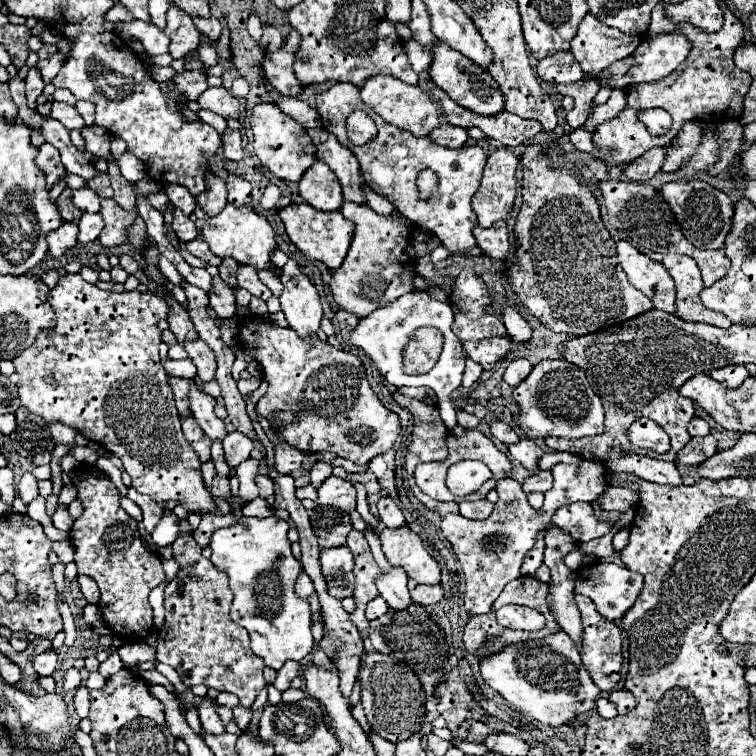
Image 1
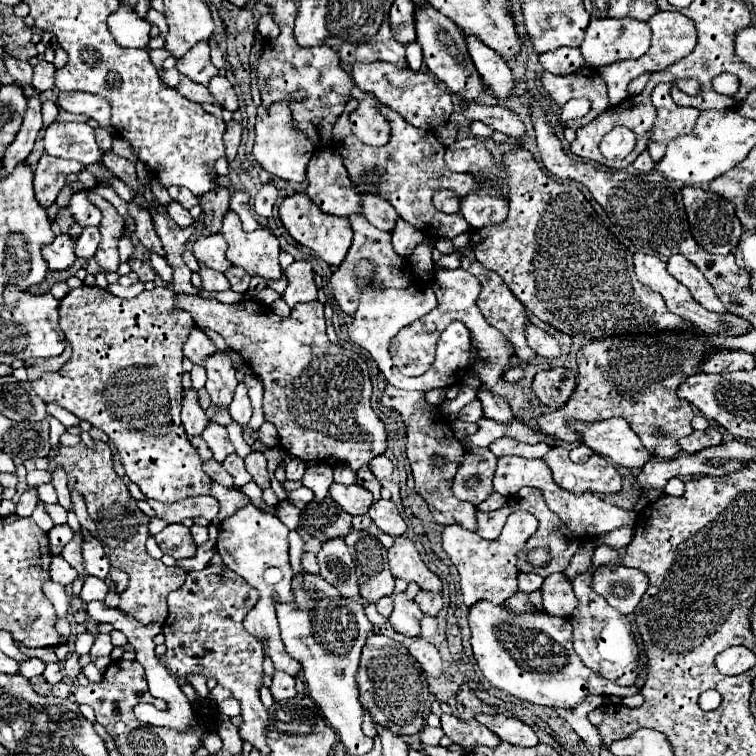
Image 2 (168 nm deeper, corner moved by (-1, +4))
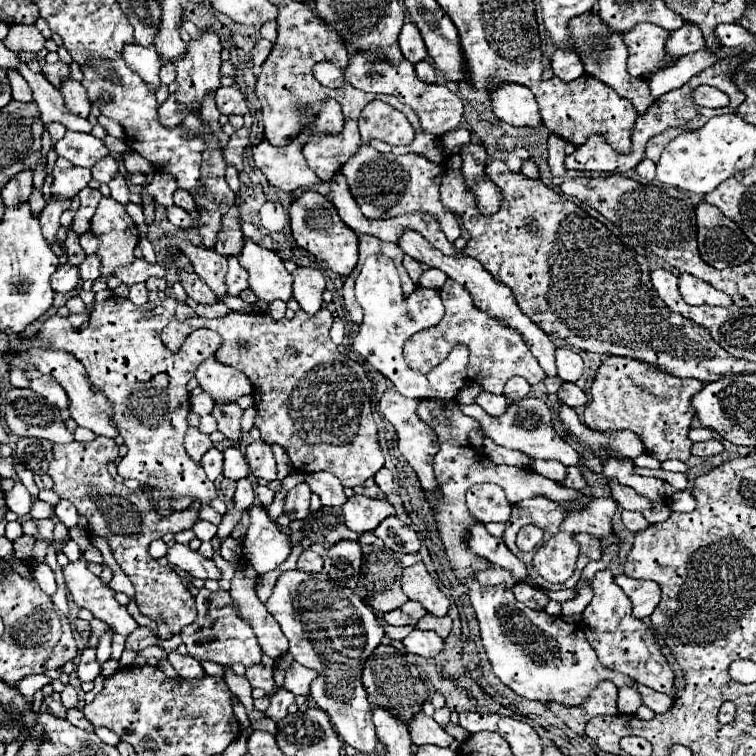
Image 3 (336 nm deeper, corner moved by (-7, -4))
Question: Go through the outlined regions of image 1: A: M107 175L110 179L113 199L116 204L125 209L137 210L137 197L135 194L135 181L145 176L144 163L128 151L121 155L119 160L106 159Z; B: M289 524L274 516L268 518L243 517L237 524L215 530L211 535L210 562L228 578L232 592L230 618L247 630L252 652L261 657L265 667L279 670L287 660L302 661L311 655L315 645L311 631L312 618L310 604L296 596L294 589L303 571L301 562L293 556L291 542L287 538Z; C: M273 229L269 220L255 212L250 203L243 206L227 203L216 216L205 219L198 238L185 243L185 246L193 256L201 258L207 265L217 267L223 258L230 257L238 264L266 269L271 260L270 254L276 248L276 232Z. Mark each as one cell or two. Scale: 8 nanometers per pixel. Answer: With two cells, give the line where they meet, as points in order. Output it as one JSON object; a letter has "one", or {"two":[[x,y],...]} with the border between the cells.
{"A":{"two":[[116,161],[122,174],[133,182]]},"B":"one","C":{"two":[[199,235],[207,246],[221,259]]}}

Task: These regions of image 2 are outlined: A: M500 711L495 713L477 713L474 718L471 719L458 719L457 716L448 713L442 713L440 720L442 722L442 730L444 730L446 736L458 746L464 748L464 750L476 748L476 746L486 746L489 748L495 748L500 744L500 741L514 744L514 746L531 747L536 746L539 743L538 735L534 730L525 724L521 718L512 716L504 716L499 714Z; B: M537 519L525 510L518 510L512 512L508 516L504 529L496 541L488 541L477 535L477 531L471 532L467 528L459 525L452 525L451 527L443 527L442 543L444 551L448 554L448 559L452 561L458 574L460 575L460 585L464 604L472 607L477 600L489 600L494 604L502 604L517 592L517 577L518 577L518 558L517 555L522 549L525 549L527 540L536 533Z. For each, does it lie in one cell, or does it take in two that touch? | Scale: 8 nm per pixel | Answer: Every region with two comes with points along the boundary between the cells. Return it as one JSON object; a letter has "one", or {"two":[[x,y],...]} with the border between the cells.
{"A":{"two":[[474,718],[488,727],[501,740]]},"B":"one"}

